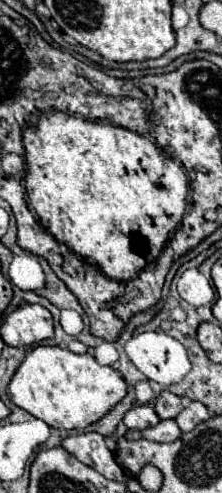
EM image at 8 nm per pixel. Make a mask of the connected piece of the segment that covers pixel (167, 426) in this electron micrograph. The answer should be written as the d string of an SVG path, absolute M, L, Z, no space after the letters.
M169 419L169 421L159 421L155 427L149 427L145 431L127 431L125 437L129 439L149 439L149 441L155 441L155 443L171 443L175 439L179 439L181 435L181 429L179 425Z

